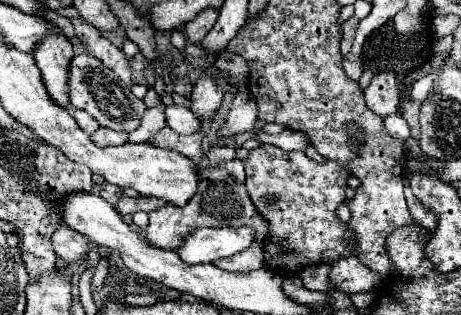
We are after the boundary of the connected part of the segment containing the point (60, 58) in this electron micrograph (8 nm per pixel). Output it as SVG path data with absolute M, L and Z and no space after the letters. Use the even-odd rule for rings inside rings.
M50 35L36 47L34 61L42 73L42 81L50 99L58 107L70 107L68 103L68 71L74 49L68 39L60 35Z

